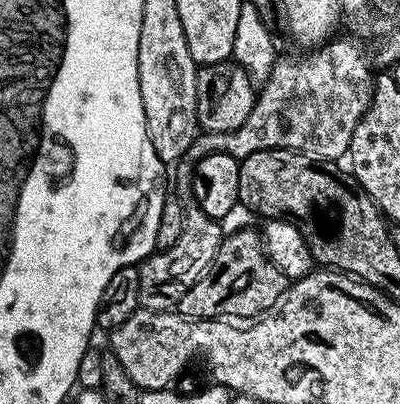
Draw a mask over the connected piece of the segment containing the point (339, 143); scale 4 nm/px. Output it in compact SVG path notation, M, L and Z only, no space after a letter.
M301 53L282 54L277 59L274 67L267 76L265 82L256 92L254 108L243 125L233 132L209 132L198 134L197 140L187 149L184 159L176 164L177 191L181 197L189 197L193 194L193 169L203 157L214 155L216 151L224 155L235 157L238 161L251 157L251 153L259 153L263 149L275 149L285 147L288 151L312 153L318 159L326 161L341 161L349 154L351 137L357 128L357 111L361 110L361 103L367 103L361 99L361 91L365 91L365 83L357 83L357 71L353 75L329 75L329 67L321 67L321 63L301 63Z

